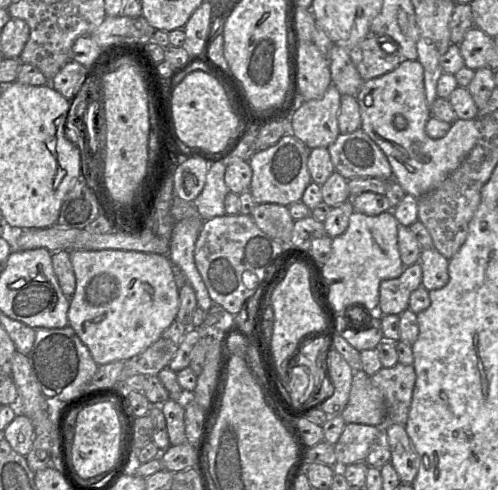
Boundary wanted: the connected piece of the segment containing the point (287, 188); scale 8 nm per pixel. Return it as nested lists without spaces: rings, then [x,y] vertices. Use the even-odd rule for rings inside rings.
[[[285,134],[275,145],[254,153],[248,162],[252,169],[250,192],[256,204],[290,206],[300,202],[312,182],[307,164],[311,150],[293,134]]]

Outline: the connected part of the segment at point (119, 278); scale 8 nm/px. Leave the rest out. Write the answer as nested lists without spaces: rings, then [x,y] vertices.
[[[103,249],[70,251],[76,290],[70,299],[69,326],[98,365],[126,361],[155,343],[175,321],[179,289],[168,255]]]

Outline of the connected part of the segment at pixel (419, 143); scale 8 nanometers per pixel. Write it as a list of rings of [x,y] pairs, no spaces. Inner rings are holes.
[[[405,60],[393,71],[367,80],[356,96],[361,113],[361,128],[385,153],[396,180],[406,194],[415,198],[434,191],[453,173],[475,146],[480,135],[480,119],[457,119],[448,133],[439,139],[426,134],[425,127],[431,117],[427,106],[424,87],[424,68],[418,60]]]

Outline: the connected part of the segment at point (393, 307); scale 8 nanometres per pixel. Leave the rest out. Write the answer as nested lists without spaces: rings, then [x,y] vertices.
[[[415,263],[405,268],[398,278],[380,283],[378,313],[380,315],[400,315],[409,309],[410,295],[422,286],[422,266]]]

